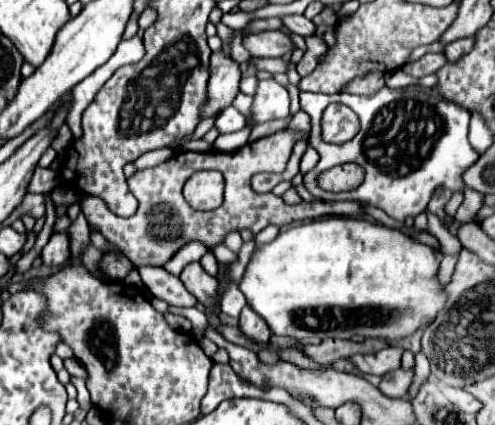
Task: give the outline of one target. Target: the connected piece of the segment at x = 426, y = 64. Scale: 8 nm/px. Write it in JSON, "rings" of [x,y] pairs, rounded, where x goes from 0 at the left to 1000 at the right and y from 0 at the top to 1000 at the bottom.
{"rings":[[[863,125],[842,148],[818,153],[814,167],[826,172],[826,176],[834,176],[834,181],[859,181],[859,176],[883,172],[883,162],[891,162],[899,148],[903,148],[899,125]]]}

